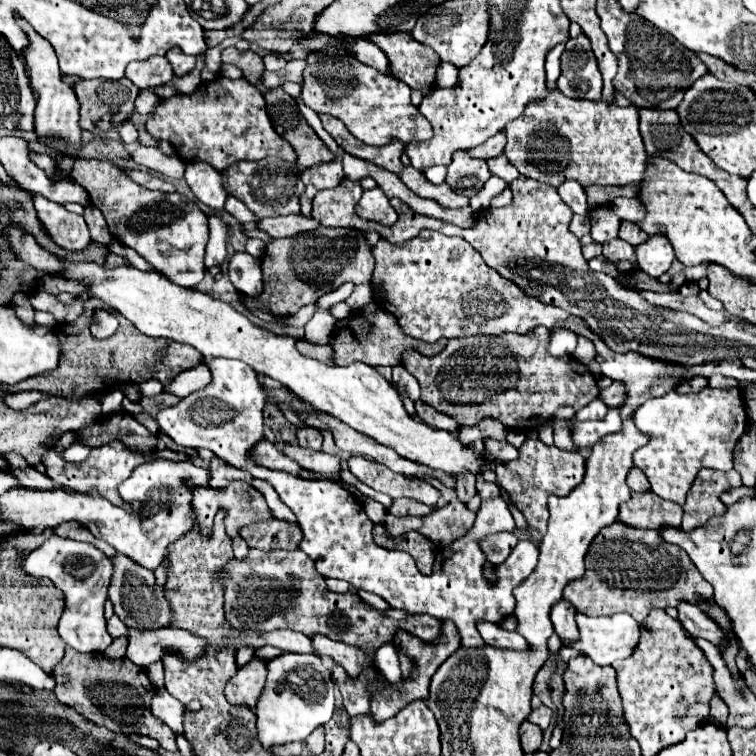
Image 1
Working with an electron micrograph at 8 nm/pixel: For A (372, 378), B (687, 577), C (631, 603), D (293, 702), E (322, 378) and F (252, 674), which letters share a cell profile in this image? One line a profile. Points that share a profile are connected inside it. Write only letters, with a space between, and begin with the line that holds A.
A E
B C
D
F

